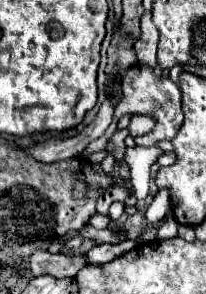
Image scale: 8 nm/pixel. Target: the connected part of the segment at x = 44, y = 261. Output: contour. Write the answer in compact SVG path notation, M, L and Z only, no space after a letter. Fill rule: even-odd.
M35 250L29 256L29 268L33 276L51 274L55 278L73 278L77 270L83 268L85 264L87 264L85 254L65 256L65 254L51 254L47 250Z

